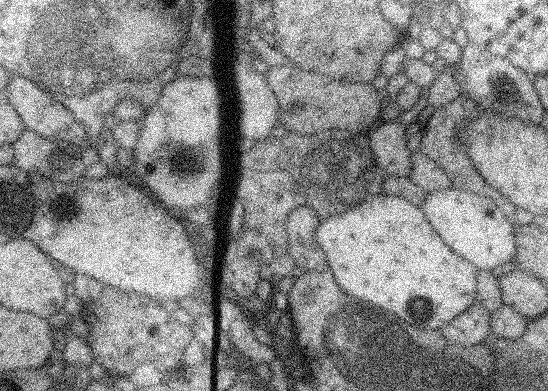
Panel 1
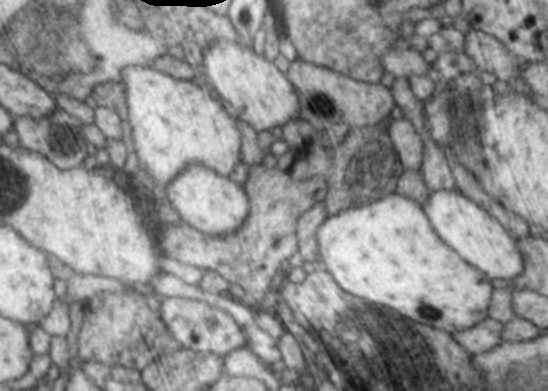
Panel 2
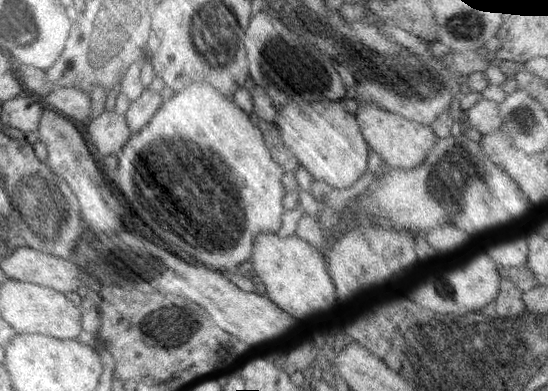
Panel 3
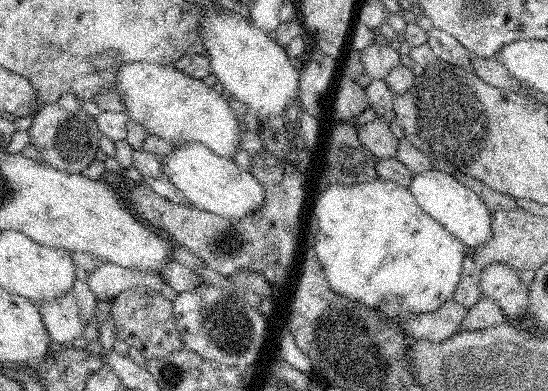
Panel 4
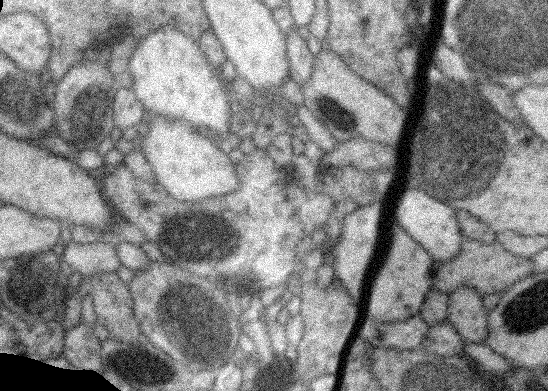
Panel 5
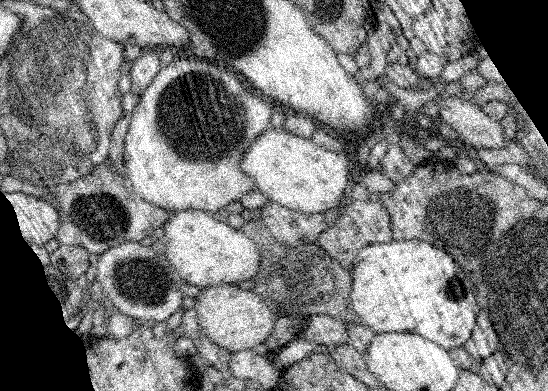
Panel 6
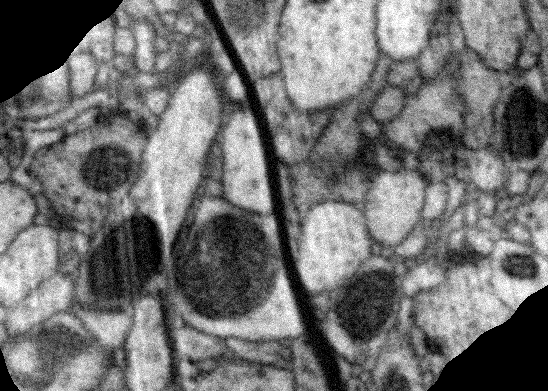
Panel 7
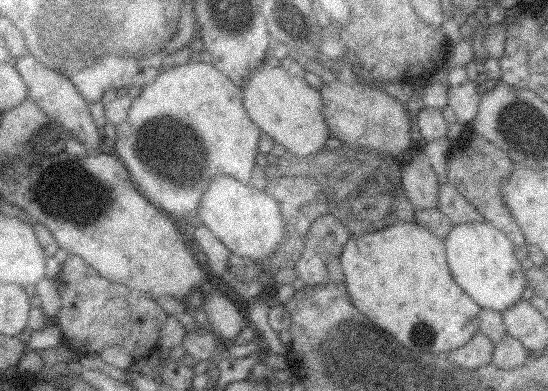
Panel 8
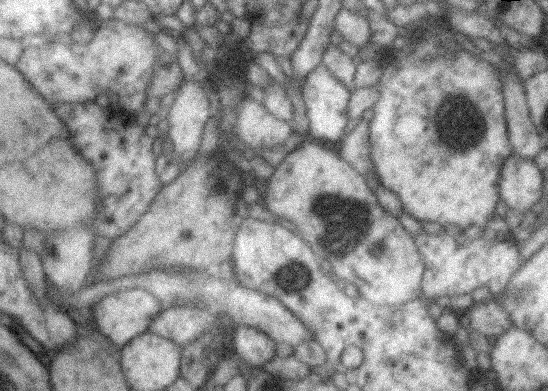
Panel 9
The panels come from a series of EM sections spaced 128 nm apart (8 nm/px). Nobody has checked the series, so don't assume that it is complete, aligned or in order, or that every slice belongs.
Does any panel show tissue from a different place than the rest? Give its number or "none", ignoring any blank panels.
9

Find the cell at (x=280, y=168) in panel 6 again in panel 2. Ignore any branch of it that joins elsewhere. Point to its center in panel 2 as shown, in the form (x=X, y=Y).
(x=212, y=206)

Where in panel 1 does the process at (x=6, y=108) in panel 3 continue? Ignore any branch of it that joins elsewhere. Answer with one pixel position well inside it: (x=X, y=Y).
(x=1, y=125)

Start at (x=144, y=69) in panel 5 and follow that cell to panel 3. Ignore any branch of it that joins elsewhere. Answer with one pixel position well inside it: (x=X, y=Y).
(x=201, y=179)

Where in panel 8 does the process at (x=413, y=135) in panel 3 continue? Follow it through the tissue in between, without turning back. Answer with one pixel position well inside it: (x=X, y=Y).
(x=360, y=117)

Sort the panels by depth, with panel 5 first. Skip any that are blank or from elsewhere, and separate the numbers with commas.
5, 4, 2, 1, 8, 6, 7, 3

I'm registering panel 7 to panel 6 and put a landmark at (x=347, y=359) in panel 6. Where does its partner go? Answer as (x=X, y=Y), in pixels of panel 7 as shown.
(x=420, y=91)

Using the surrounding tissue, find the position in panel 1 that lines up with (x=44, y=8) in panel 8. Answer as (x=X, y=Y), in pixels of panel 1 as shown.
(x=34, y=39)

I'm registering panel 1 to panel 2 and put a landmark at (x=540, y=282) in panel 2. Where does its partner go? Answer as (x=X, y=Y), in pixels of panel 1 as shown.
(x=523, y=263)

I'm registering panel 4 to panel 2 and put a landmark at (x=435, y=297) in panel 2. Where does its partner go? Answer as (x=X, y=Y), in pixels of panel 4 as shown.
(x=415, y=281)

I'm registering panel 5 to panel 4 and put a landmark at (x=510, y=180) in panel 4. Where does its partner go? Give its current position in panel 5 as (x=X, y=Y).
(x=502, y=214)

